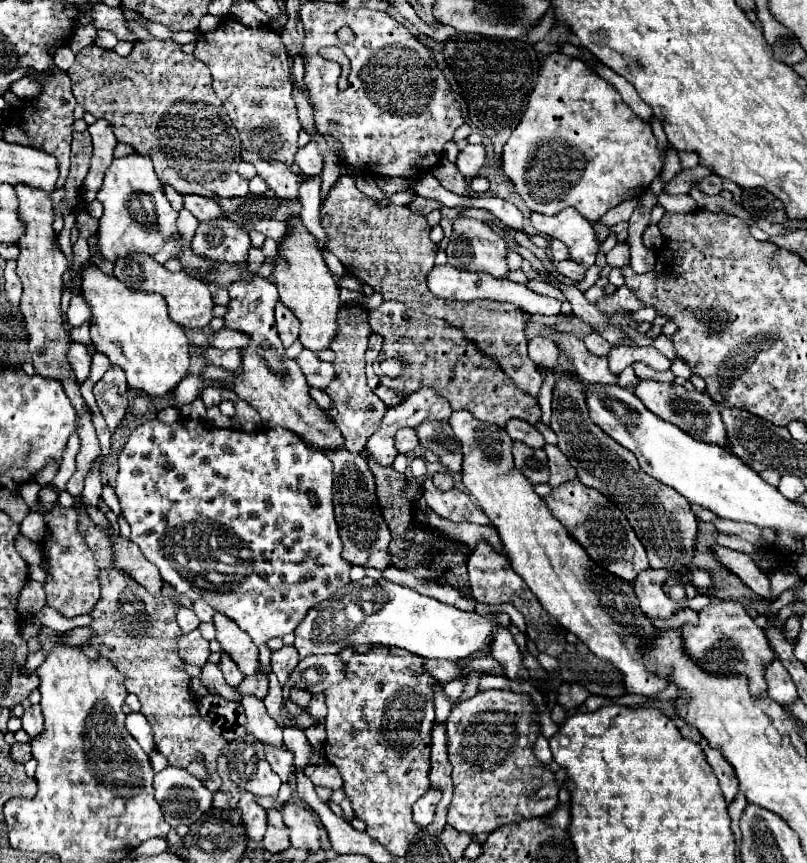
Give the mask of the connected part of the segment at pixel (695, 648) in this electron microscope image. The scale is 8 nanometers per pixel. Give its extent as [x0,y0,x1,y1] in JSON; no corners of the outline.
[681,602,775,696]

